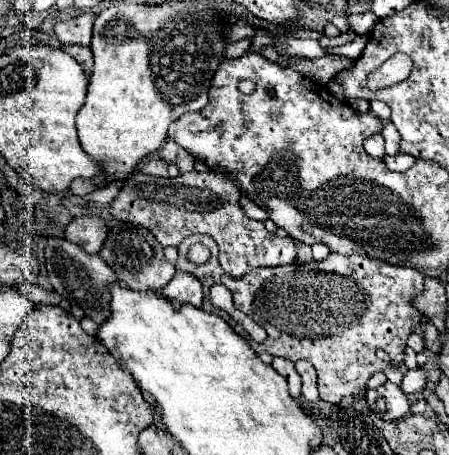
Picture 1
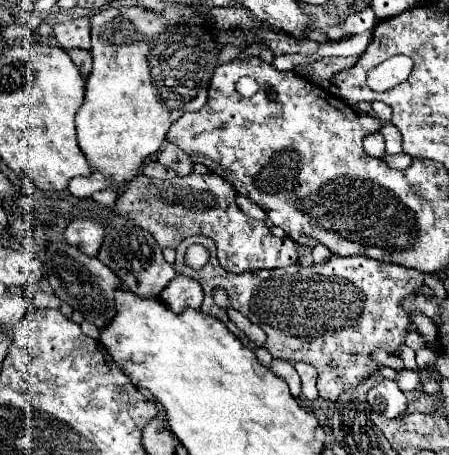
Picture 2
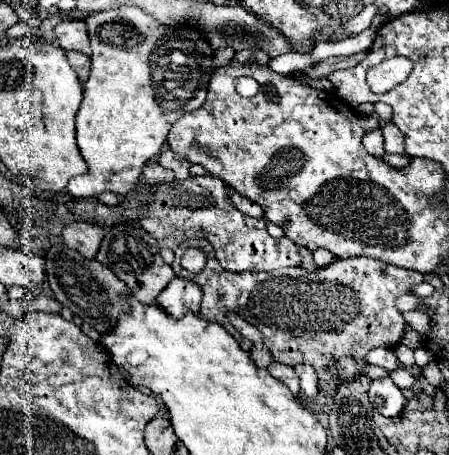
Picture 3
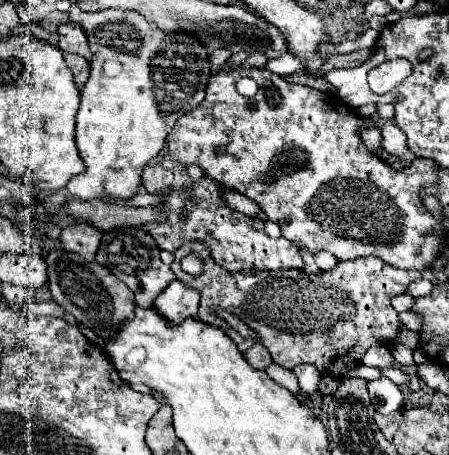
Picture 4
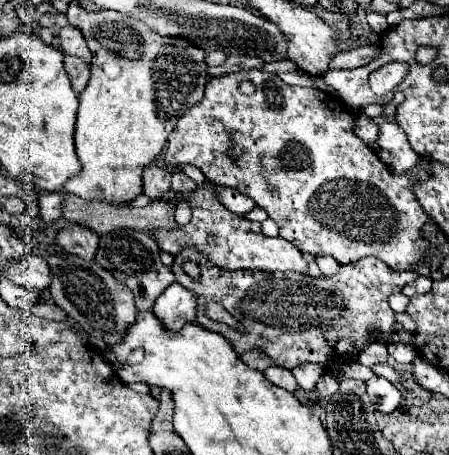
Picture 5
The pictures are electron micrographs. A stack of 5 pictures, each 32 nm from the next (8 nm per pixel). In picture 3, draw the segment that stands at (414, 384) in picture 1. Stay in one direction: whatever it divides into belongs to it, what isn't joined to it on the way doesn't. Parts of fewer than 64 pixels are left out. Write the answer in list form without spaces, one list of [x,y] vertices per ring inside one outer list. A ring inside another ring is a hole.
[[[396,368],[396,370],[388,372],[388,376],[390,376],[390,378],[394,380],[394,384],[400,386],[402,390],[412,388],[412,384],[414,384],[414,376],[412,376],[408,370],[404,370],[404,368]]]

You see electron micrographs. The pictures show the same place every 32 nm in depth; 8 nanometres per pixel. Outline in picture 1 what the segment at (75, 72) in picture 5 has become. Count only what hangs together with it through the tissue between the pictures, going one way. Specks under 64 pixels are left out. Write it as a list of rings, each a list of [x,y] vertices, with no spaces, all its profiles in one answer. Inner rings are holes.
[[[62,46],[62,50],[66,50],[84,68],[86,74],[92,72],[92,52],[90,52],[90,48],[84,48],[84,46]]]

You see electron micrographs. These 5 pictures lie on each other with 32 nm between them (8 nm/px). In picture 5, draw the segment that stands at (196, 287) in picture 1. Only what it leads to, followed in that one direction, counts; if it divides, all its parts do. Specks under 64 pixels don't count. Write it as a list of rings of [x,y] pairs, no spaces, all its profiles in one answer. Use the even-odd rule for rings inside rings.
[[[174,282],[154,302],[152,314],[158,316],[162,328],[172,330],[172,332],[180,330],[184,324],[194,322],[194,318],[196,318],[196,296]]]

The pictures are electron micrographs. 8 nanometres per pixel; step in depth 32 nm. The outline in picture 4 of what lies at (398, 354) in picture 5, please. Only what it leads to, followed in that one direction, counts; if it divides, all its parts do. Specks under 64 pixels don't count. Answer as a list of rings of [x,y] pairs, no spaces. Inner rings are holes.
[[[390,344],[388,348],[390,348],[390,352],[392,352],[396,362],[400,362],[400,364],[414,364],[414,358],[412,358],[414,352],[408,346],[404,346],[404,344]]]

